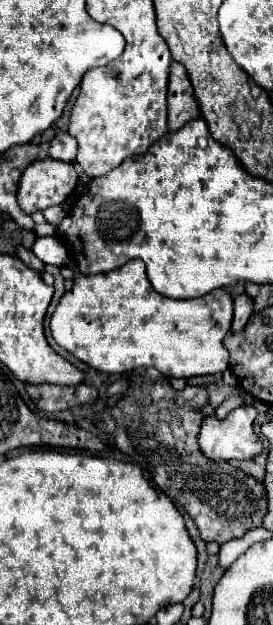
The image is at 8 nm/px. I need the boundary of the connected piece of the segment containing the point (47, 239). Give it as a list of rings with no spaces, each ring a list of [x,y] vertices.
[[[36,236],[32,252],[50,266],[64,266],[68,260],[68,250],[58,236]]]

